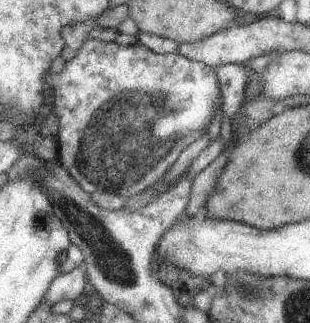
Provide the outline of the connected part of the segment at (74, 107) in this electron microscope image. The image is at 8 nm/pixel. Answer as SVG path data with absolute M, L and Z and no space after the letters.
M86 38L85 41L76 49L76 52L68 61L63 61L62 69L58 74L48 73L44 77L46 86L53 86L54 101L52 106L47 108L56 116L58 132L55 137L58 139L58 149L56 163L78 183L82 191L92 193L114 193L134 199L136 195L152 186L163 173L174 163L174 160L181 154L181 151L188 147L195 139L198 139L204 132L207 125L216 115L216 111L221 107L221 93L218 80L216 79L215 68L202 65L201 63L186 59L176 52L155 53L140 44L137 40L132 44L117 44L114 42L104 42L98 38Z

